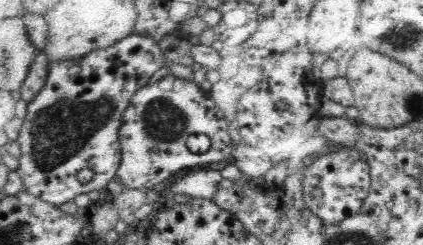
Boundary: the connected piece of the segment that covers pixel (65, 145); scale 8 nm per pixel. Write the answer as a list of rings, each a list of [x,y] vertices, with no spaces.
[[[133,33],[125,36],[121,41],[114,43],[111,47],[101,48],[92,52],[89,52],[86,56],[83,56],[79,61],[69,60],[68,62],[49,63],[48,76],[45,85],[41,88],[41,91],[25,106],[23,107],[24,113],[20,133],[18,134],[18,145],[20,151],[16,156],[16,167],[23,180],[23,191],[33,196],[34,201],[38,201],[45,206],[49,203],[52,205],[61,205],[65,201],[70,201],[73,205],[73,197],[80,197],[84,203],[89,203],[92,200],[103,196],[109,191],[116,179],[116,171],[121,163],[120,152],[120,139],[119,131],[121,128],[121,117],[124,114],[127,105],[129,105],[129,99],[133,97],[133,94],[141,89],[143,85],[147,85],[145,81],[133,81],[133,79],[147,79],[145,73],[149,73],[149,61],[151,59],[157,59],[157,69],[159,69],[159,59],[167,59],[163,50],[159,47],[158,42],[151,39],[144,34]]]

